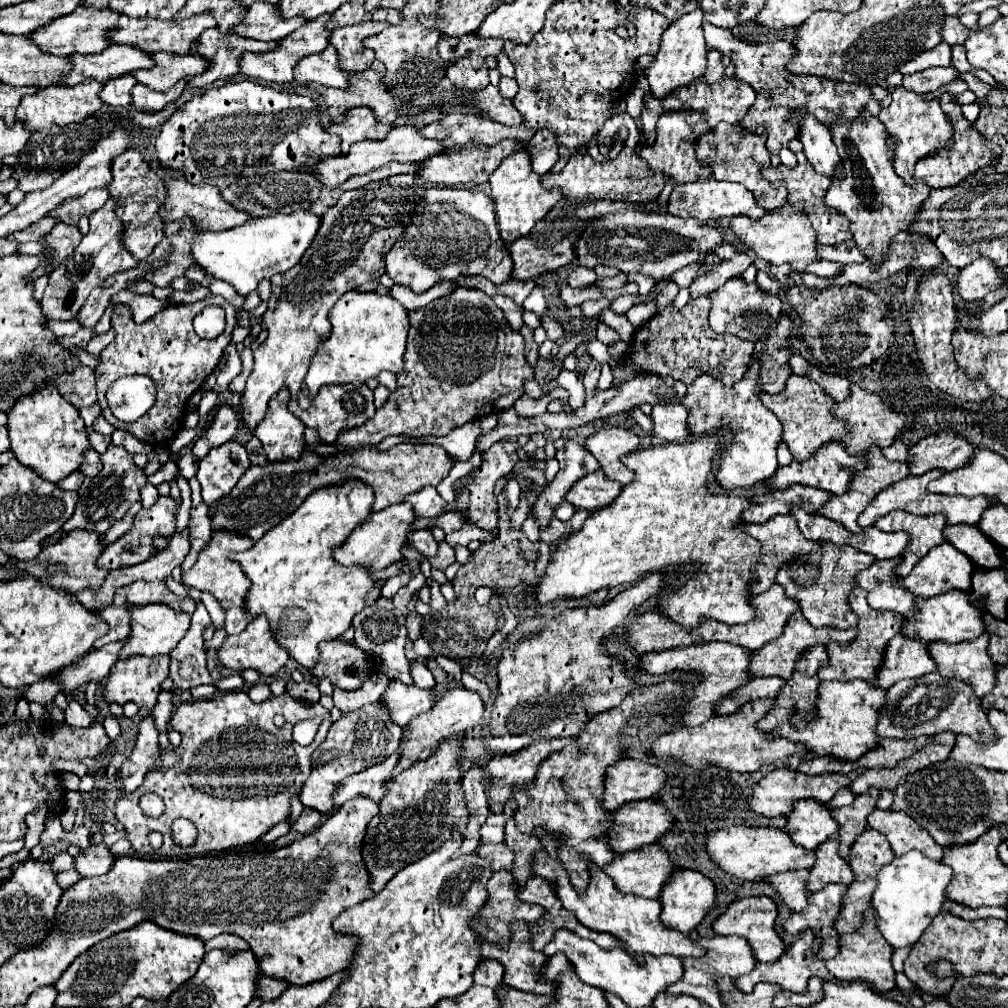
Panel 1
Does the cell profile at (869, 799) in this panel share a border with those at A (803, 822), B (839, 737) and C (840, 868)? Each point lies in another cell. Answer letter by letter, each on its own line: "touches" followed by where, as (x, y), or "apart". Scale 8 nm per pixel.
A: touches (836, 820)
B: apart
C: touches (838, 850)

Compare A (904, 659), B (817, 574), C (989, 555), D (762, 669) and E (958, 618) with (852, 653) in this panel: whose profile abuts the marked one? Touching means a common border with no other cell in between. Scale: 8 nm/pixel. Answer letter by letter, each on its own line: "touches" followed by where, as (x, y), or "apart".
A: touches (884, 655)
B: touches (851, 607)
C: apart
D: touches (846, 643)
E: touches (901, 626)

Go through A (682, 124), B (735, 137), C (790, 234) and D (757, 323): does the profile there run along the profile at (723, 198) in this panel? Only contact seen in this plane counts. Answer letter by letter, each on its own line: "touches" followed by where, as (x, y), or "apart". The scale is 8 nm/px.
A: touches (693, 182)
B: touches (745, 187)
C: touches (749, 216)
D: apart

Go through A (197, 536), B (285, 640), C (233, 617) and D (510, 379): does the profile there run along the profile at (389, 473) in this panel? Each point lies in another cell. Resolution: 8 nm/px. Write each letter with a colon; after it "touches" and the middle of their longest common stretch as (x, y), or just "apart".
A: touches (211, 524)
B: touches (318, 489)
C: touches (236, 532)
D: touches (356, 449)

